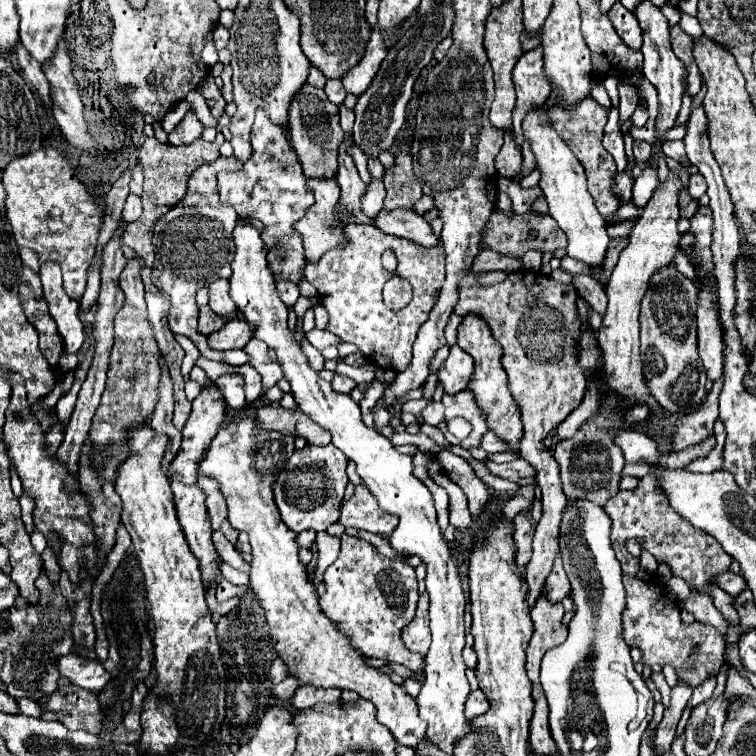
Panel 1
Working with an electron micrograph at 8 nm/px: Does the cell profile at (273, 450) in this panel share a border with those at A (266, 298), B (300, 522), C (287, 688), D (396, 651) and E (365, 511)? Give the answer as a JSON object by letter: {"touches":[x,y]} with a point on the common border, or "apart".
{"A":{"touches":[421,718]},"B":{"touches":[273,496]},"C":{"touches":[295,677]},"D":{"touches":[340,628]},"E":"apart"}

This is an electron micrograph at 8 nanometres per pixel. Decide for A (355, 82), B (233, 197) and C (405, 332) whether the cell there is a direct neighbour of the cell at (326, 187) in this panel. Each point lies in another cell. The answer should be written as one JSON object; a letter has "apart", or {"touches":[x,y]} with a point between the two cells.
{"A":"apart","B":{"touches":[301,218]},"C":{"touches":[331,248]}}

